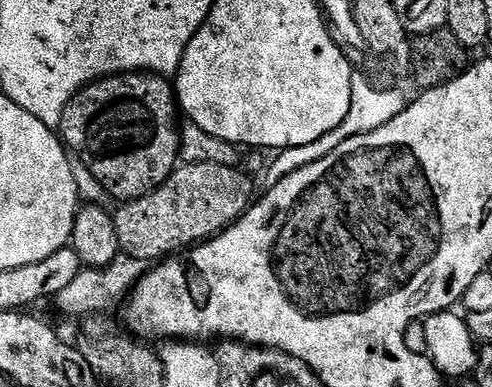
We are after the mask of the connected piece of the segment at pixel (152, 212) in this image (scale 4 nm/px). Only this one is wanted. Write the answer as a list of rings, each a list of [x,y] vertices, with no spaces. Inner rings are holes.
[[[183,163],[176,166],[173,174],[158,189],[140,199],[126,200],[120,206],[123,208],[114,212],[120,252],[144,261],[163,261],[208,239],[214,239],[216,235],[232,227],[256,198],[255,183],[250,178],[252,176],[246,170],[229,165]]]

